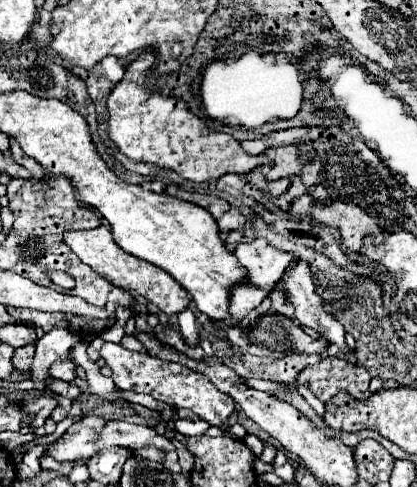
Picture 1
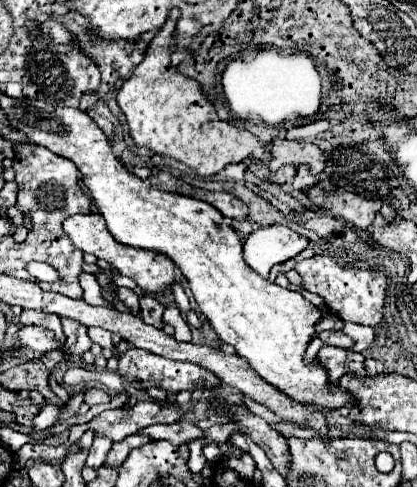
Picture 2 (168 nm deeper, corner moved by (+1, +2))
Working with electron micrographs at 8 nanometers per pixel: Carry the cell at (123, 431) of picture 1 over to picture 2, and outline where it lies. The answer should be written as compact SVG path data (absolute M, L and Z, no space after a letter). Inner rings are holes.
M172 423L172 425L148 425L138 431L138 435L148 435L150 439L164 439L170 441L172 445L182 445L192 439L202 437L202 431L194 423Z

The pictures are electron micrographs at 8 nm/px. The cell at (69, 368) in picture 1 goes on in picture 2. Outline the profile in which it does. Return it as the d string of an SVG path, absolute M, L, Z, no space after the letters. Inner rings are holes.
M62 319L62 327L66 333L66 345L64 345L64 359L62 363L70 363L70 357L82 357L90 347L92 339L88 337L88 329L76 321Z

